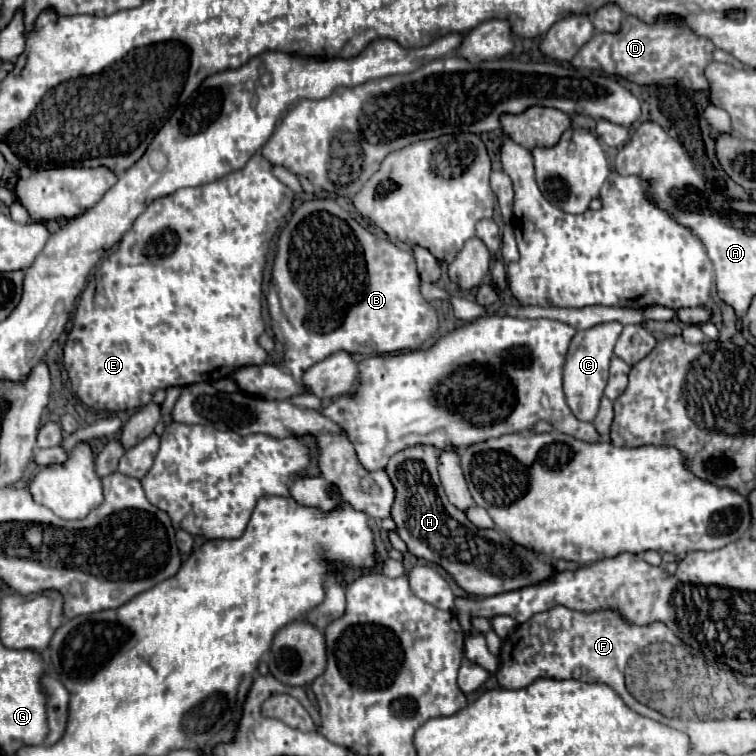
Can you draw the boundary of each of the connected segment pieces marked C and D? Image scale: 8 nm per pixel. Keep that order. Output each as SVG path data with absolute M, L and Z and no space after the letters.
M619 321L599 323L585 331L577 331L577 335L571 341L565 371L563 371L563 381L565 381L567 405L571 407L575 417L581 421L591 423L597 415L599 401L603 397L603 389L605 389L607 377L609 377L609 361L613 357L613 347L615 347L615 341L619 339L621 331L623 331L623 325Z
M625 15L617 33L597 33L583 49L573 57L575 67L597 69L609 75L623 77L637 85L653 85L665 79L675 79L687 89L707 91L711 83L705 77L705 67L713 63L715 45L705 37L695 35L687 25L677 23L677 15L657 17L655 23L645 23L633 15Z

